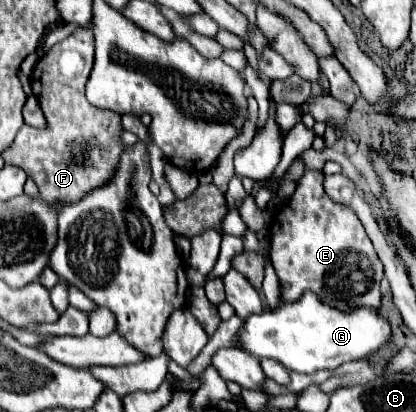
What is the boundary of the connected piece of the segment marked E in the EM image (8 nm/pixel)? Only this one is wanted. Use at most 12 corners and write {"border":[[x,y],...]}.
{"border":[[306,171],[270,227],[282,301],[380,307],[382,263]]}

